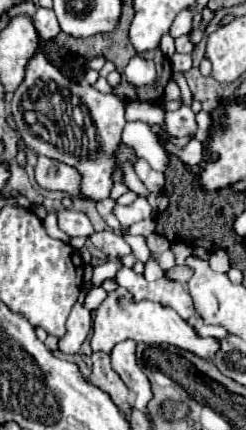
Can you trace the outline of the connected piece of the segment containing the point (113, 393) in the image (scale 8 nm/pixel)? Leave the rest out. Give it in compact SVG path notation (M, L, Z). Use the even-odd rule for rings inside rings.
M93 352L91 360L93 360L93 374L91 374L89 382L95 384L97 388L101 388L103 392L107 392L123 414L129 414L131 408L127 402L127 388L125 388L121 376L117 376L117 372L113 372L109 354Z

